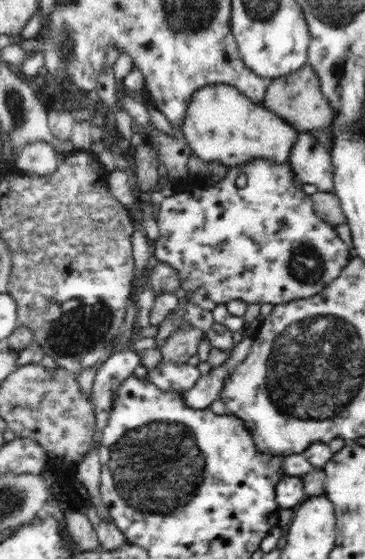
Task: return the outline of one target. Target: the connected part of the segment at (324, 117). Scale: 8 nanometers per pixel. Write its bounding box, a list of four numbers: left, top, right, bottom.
[263,63,334,132]

